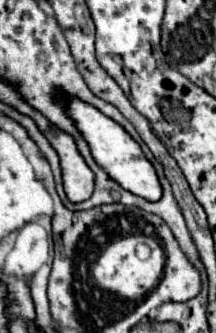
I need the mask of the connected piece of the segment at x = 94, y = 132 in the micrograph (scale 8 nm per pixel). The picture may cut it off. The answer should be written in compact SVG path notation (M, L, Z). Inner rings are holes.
M69 99L67 103L67 113L75 119L81 135L85 137L85 141L89 143L91 147L91 155L93 159L107 171L107 175L117 181L123 189L127 189L129 193L133 195L139 195L151 203L159 201L161 195L163 195L163 189L161 189L161 183L157 179L157 173L155 173L155 167L149 163L149 159L143 155L139 143L119 125L115 123L113 119L109 119L107 115L103 115L99 109L79 101L79 99Z

